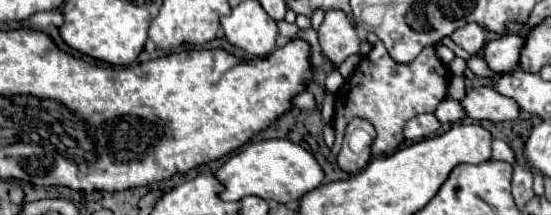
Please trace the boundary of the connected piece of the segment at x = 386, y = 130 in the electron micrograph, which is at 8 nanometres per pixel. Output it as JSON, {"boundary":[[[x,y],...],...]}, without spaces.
{"boundary":[[[376,41],[372,51],[358,63],[352,75],[344,81],[344,85],[336,93],[336,113],[334,113],[334,129],[336,141],[332,147],[332,155],[340,153],[344,127],[352,117],[368,119],[376,129],[376,139],[372,143],[372,157],[384,157],[398,149],[404,141],[402,127],[408,119],[420,113],[432,113],[436,105],[446,97],[446,67],[436,57],[434,47],[426,47],[412,63],[394,63],[386,51],[386,47]]]}

